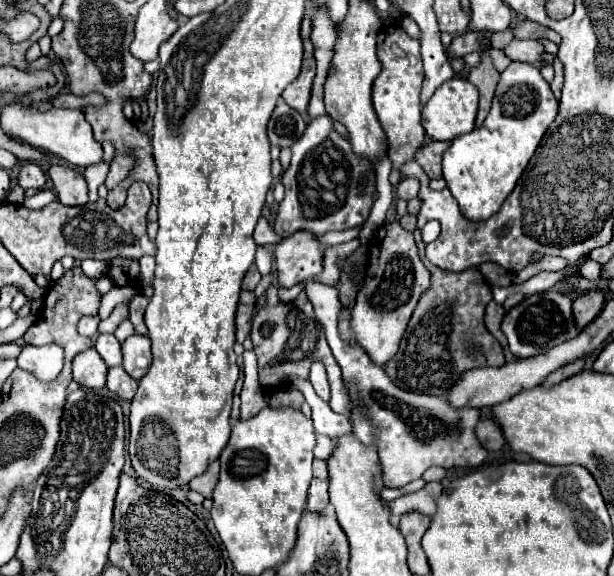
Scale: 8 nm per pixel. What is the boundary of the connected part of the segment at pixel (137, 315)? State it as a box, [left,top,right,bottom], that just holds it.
[128,292,148,334]

